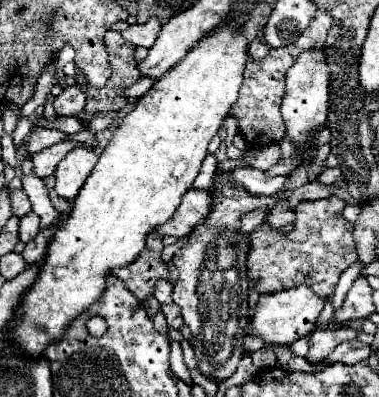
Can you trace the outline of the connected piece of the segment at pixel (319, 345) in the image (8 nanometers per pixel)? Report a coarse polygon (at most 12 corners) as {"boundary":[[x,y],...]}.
{"boundary":[[352,327],[312,331],[306,361],[324,361],[336,345],[356,339]]}

